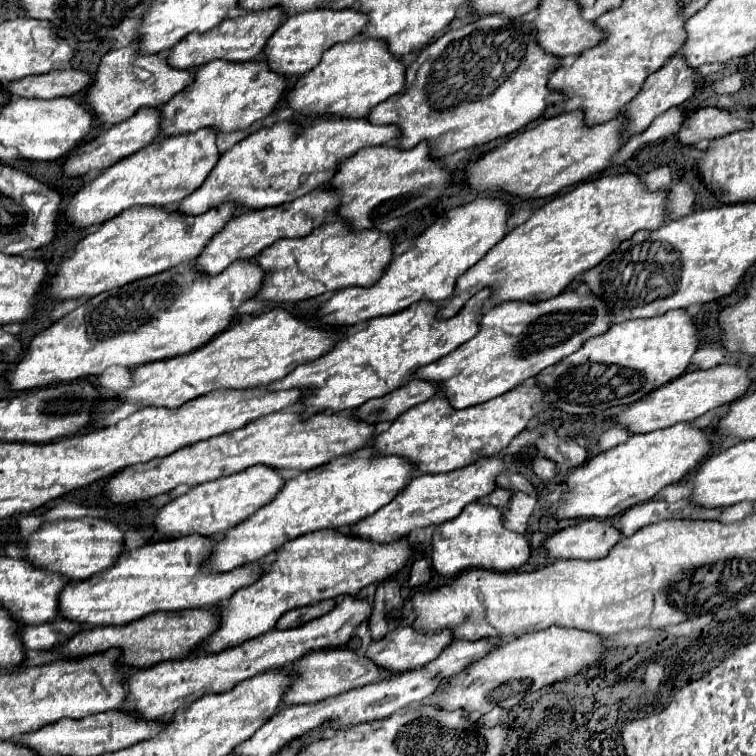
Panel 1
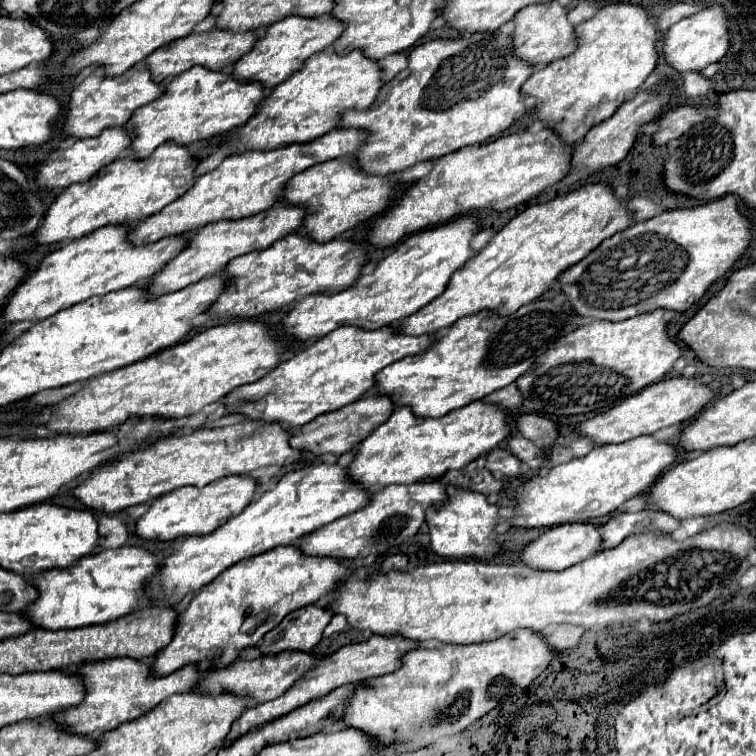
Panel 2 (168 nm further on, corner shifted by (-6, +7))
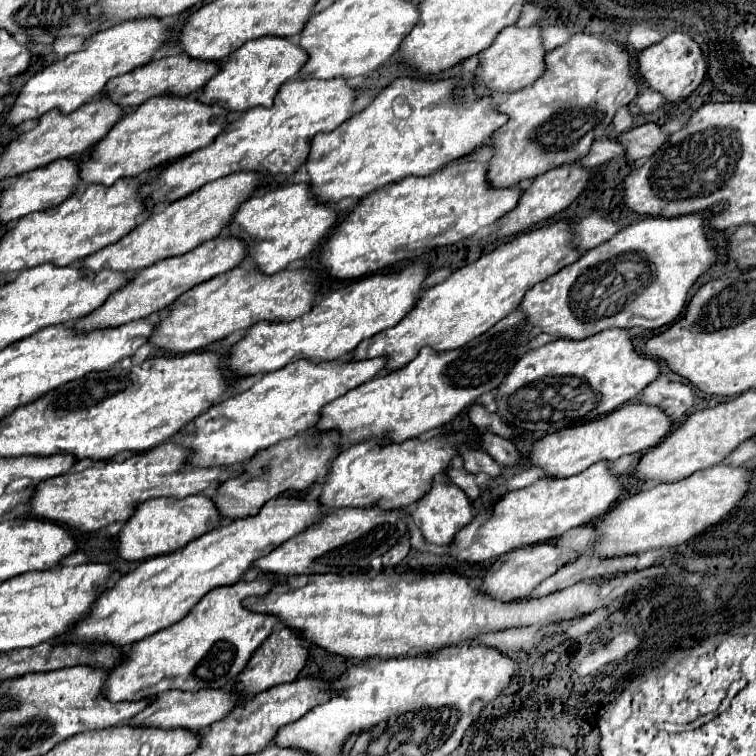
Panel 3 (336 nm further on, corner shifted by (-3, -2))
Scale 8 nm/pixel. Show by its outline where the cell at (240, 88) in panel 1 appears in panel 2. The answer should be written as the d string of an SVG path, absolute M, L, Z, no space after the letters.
M196 65L194 69L174 77L166 85L166 93L156 101L140 107L128 121L132 149L136 157L148 157L158 145L172 139L178 145L190 145L200 139L224 135L236 127L246 125L254 117L256 107L264 101L264 85L260 81L242 83L232 73L210 71Z

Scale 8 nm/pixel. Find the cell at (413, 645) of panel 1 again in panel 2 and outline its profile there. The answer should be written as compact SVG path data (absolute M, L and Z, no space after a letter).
M372 635L368 641L362 641L362 643L352 643L352 645L346 645L342 649L338 649L334 655L326 657L324 661L320 661L312 671L308 671L298 683L294 683L288 693L284 693L282 697L274 699L274 701L266 701L266 703L260 703L260 705L254 705L250 709L246 709L240 719L232 725L232 731L226 739L228 741L234 741L236 737L248 733L250 729L256 729L280 715L286 715L290 713L292 709L296 707L302 707L304 703L308 703L310 699L318 699L318 697L324 697L328 695L332 689L340 687L340 685L348 685L348 683L358 683L358 681L366 681L366 679L372 679L372 677L380 677L380 675L386 675L386 673L394 673L396 669L402 667L402 657L416 649L420 643L416 641L410 641L406 637L400 637L400 635Z

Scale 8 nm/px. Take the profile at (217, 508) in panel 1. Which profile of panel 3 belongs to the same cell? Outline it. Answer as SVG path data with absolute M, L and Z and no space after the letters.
M187 496L181 500L175 498L155 498L147 500L135 508L131 518L123 524L119 534L115 536L115 552L123 560L145 560L151 556L161 556L175 552L187 542L203 536L205 532L213 530L221 522L221 516L215 504L207 496Z

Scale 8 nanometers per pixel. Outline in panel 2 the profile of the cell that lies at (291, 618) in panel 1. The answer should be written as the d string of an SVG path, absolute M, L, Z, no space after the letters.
M306 605L286 615L284 621L266 633L258 643L262 655L276 655L286 649L310 651L320 639L324 627L330 623L334 613L322 605Z

